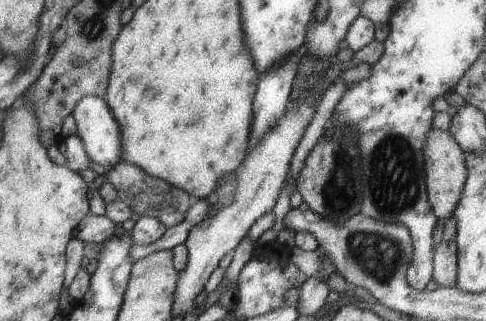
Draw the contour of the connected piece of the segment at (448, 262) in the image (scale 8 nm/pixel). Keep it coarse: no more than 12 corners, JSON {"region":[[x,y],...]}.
{"region":[[440,241],[432,250],[431,281],[455,287],[457,247]]}

